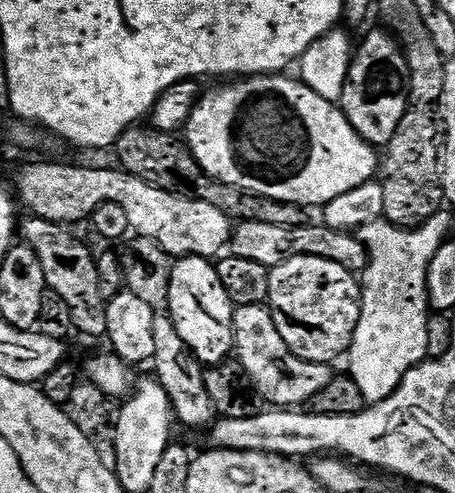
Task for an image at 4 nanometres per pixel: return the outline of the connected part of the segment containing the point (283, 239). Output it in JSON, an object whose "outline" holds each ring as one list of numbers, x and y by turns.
{"outline":[[262,221,237,222,230,240,230,251,238,257,246,257,246,261,258,261,258,265,266,265,269,269,299,255,313,255,322,257,326,261,334,261,347,271,363,273,368,267,370,256,365,240,356,238,360,237,353,232,330,229,323,225,283,227,282,225,262,225]]}

